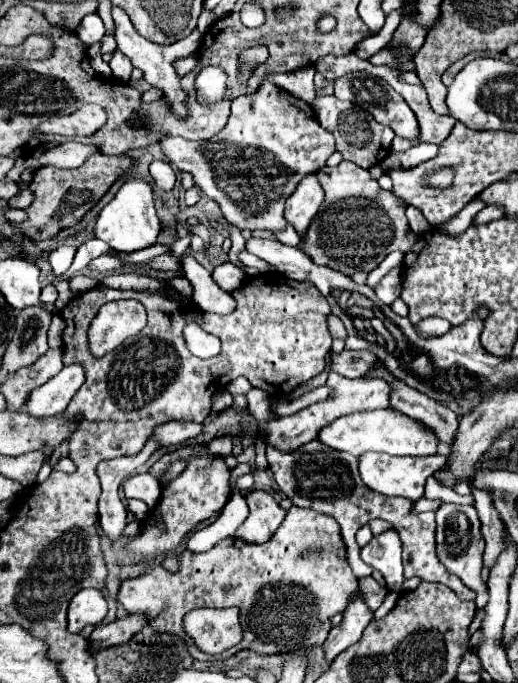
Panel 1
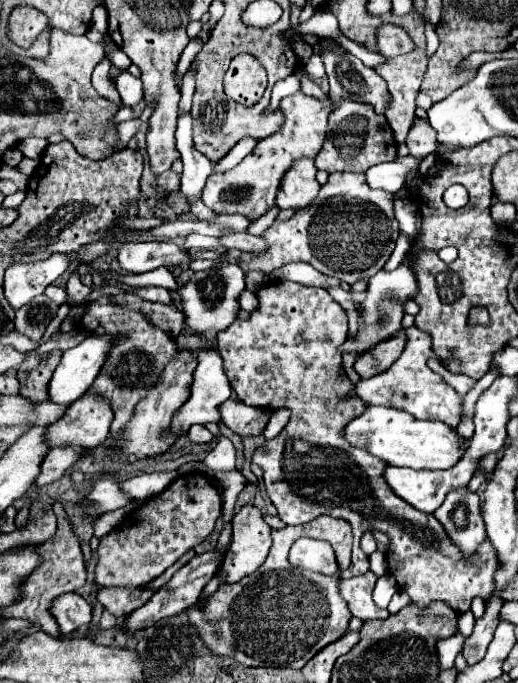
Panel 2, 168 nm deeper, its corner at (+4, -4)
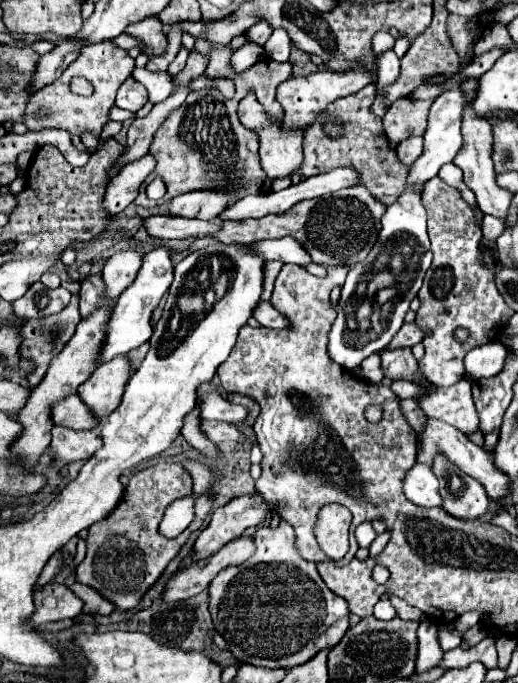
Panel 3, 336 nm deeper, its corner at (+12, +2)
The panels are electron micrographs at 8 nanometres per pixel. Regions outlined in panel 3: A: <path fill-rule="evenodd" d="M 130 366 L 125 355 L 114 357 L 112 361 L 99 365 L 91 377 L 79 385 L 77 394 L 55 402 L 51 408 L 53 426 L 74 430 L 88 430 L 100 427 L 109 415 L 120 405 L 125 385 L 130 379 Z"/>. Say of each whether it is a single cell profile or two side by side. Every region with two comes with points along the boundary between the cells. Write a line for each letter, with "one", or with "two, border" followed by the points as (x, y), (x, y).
A: two, border (77, 394), (88, 408), (100, 422)

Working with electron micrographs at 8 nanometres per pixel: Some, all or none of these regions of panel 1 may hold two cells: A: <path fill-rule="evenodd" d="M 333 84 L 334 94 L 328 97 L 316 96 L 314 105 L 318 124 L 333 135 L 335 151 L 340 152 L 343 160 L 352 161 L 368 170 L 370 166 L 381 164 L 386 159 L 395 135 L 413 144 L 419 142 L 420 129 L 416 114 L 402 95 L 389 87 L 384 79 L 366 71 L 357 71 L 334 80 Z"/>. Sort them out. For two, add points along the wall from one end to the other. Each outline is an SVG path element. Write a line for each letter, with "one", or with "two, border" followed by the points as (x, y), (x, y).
A: two, border (333, 95), (337, 98), (350, 100), (363, 108), (395, 134)

